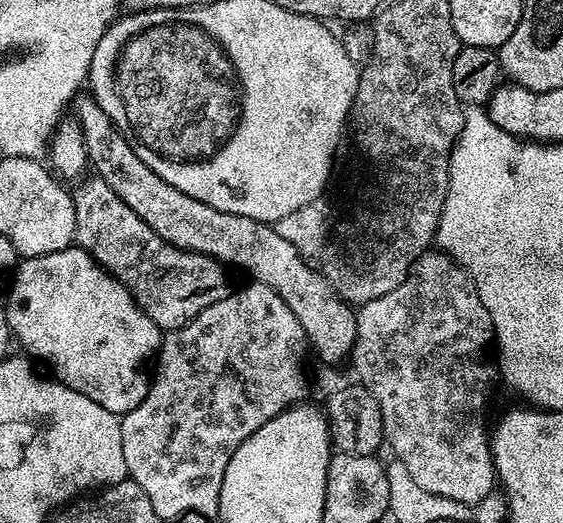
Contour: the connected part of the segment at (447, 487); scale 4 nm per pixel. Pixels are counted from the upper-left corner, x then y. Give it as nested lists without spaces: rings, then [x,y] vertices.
[[[424,252],[415,259],[410,274],[393,292],[385,292],[385,296],[377,296],[377,300],[358,307],[356,342],[349,358],[355,361],[358,381],[381,408],[386,445],[391,445],[395,453],[392,455],[409,468],[409,476],[428,492],[474,507],[475,502],[485,501],[497,486],[489,422],[487,426],[487,401],[495,378],[497,382],[497,370],[486,354],[495,329],[471,277],[449,255],[431,253]]]

